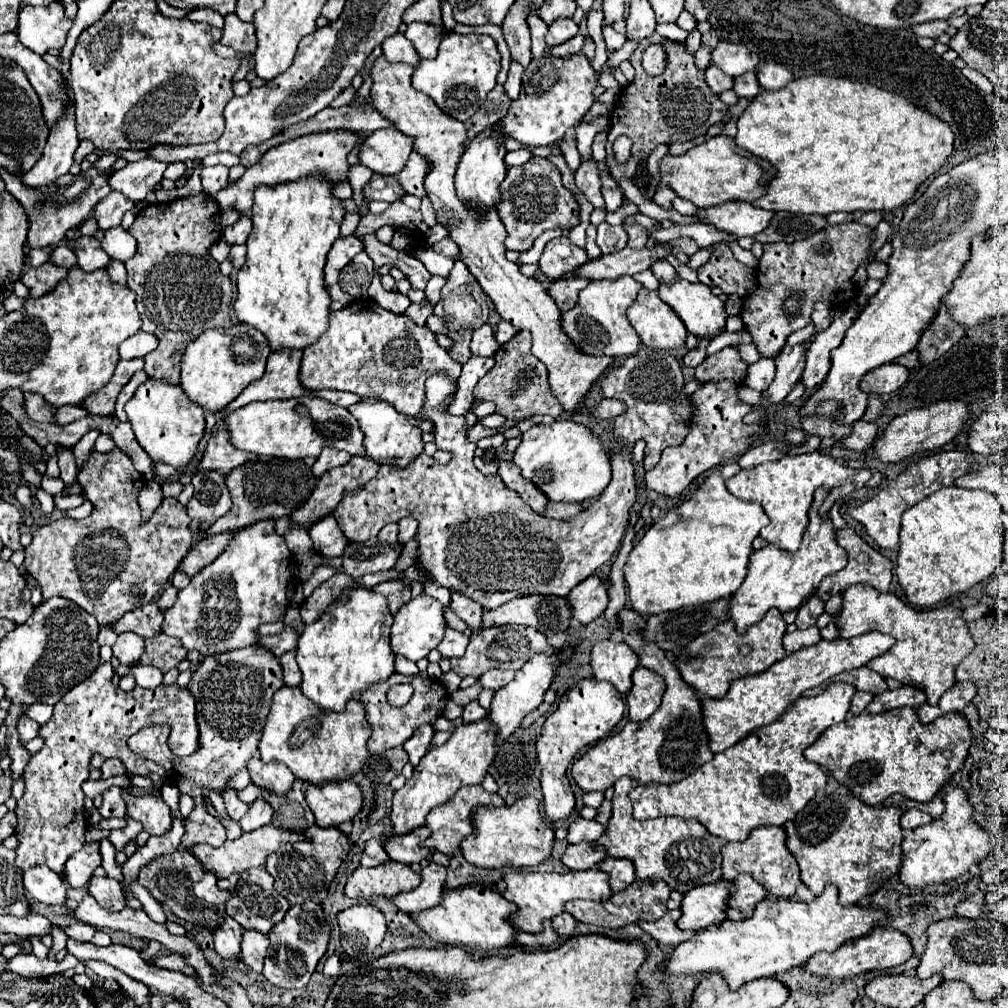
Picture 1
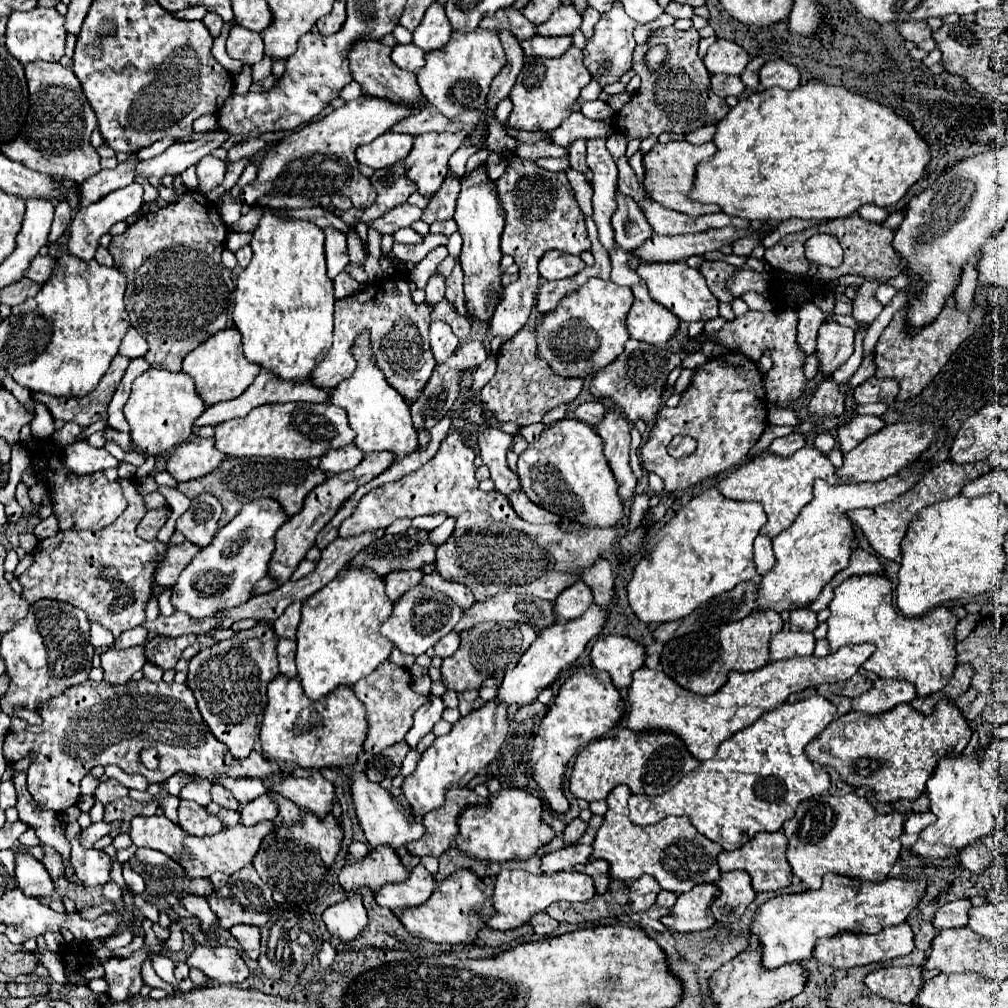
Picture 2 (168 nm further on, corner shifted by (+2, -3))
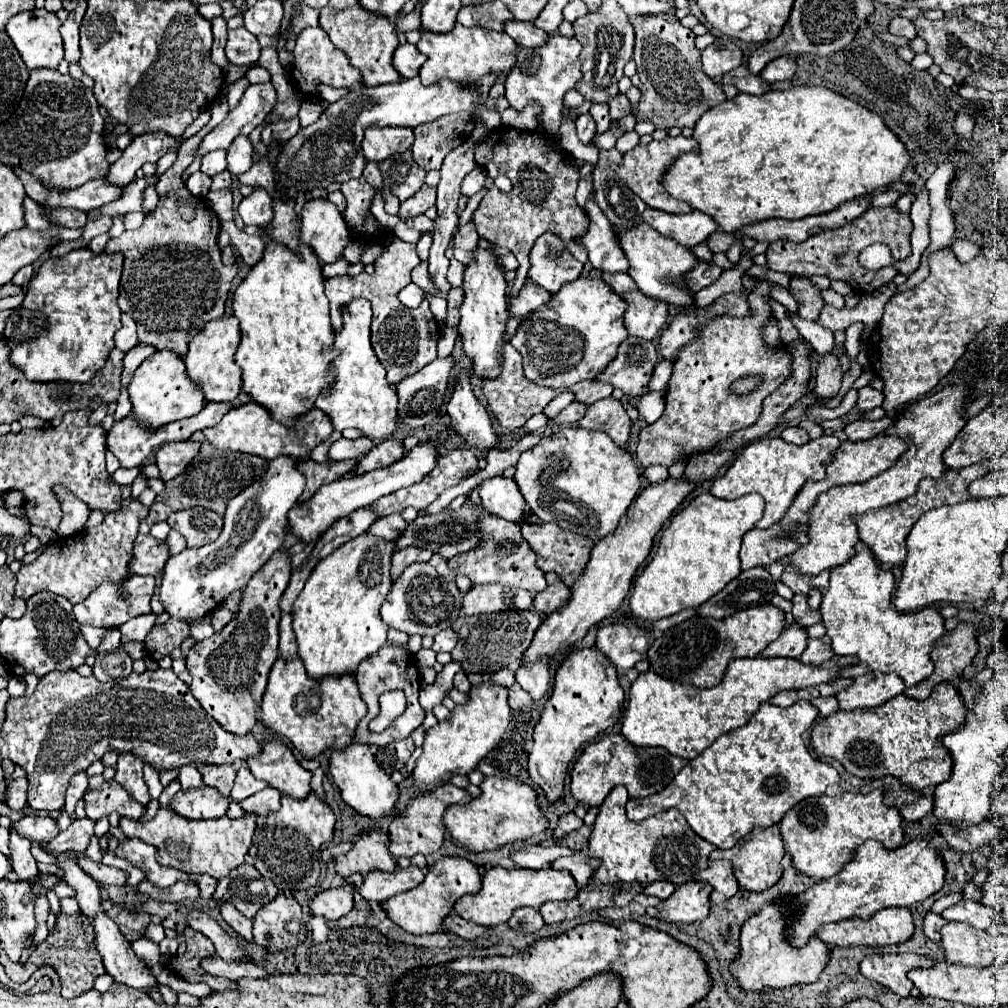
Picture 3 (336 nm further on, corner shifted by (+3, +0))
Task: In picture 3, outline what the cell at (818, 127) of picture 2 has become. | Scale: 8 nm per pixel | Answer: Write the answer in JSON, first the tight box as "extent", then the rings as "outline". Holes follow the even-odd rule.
{"extent":[660,85,908,233],"outline":[[[802,85],[760,97],[738,93],[734,99],[708,109],[696,121],[692,137],[698,141],[698,153],[676,157],[660,183],[674,199],[710,215],[726,233],[736,233],[744,225],[764,219],[802,219],[828,213],[844,201],[894,183],[908,165],[906,147],[884,125],[880,115],[826,87]]]}

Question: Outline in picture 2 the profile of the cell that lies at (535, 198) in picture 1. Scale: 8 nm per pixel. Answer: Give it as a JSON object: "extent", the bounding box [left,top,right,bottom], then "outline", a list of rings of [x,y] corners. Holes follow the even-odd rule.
{"extent":[489,158,591,340],"outline":[[[515,158],[509,164],[507,172],[499,180],[495,180],[495,186],[505,210],[501,252],[515,258],[515,264],[519,266],[519,280],[515,284],[505,286],[503,298],[489,322],[489,332],[493,338],[509,340],[527,324],[527,318],[531,314],[539,288],[537,262],[541,260],[541,256],[553,248],[565,250],[569,254],[579,254],[583,250],[589,250],[591,244],[587,240],[585,216],[573,196],[565,172],[541,170],[531,160]]]}

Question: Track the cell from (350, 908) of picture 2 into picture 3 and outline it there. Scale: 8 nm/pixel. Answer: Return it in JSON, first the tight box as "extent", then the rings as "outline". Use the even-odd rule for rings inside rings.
{"extent":[310,883,354,921],"outline":[[[346,883],[340,887],[330,887],[322,893],[318,893],[312,901],[310,901],[310,911],[314,915],[322,915],[330,921],[340,919],[342,915],[350,913],[350,909],[354,907],[354,899],[352,899],[352,889],[354,885]]]}

